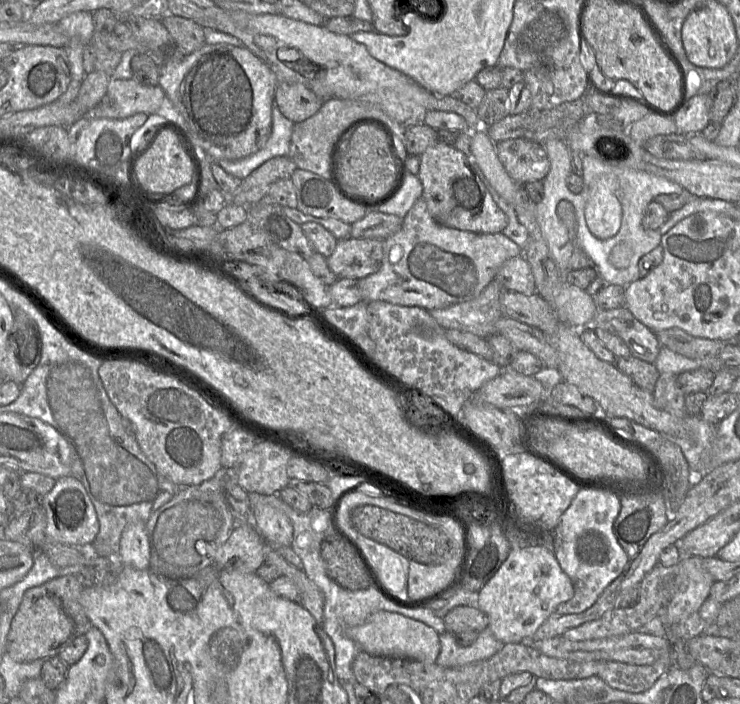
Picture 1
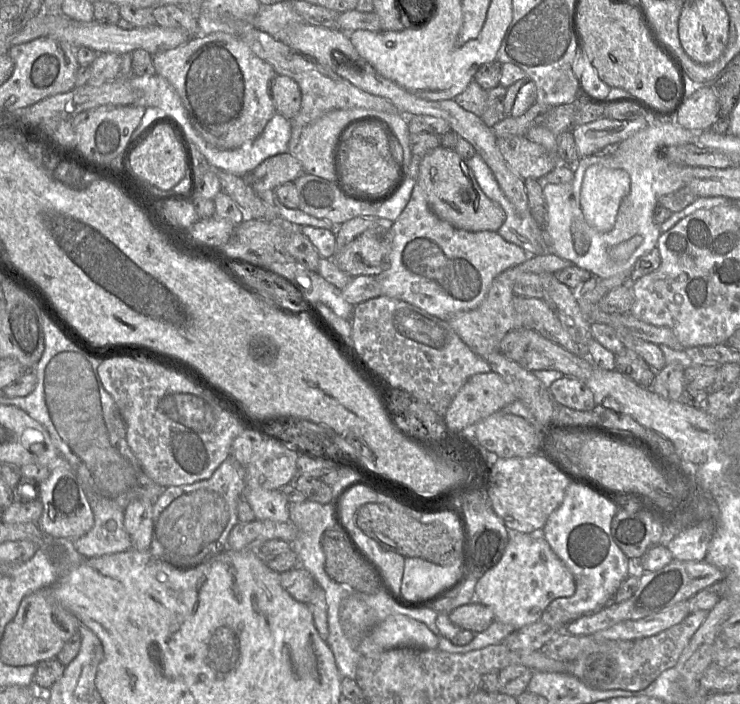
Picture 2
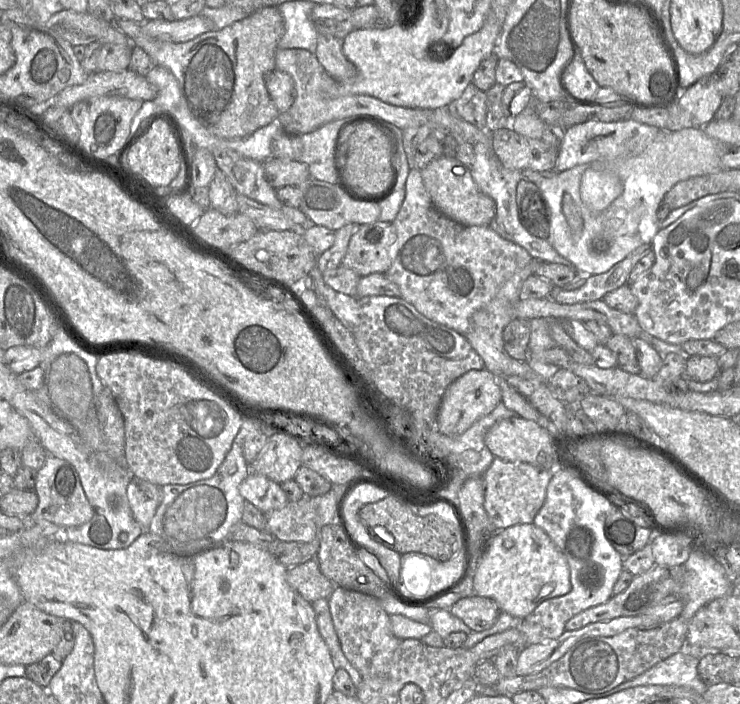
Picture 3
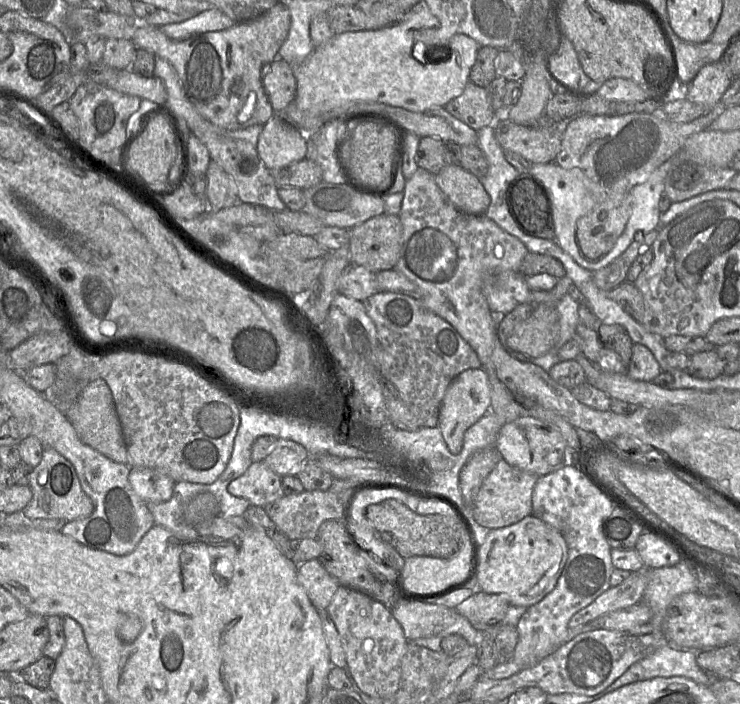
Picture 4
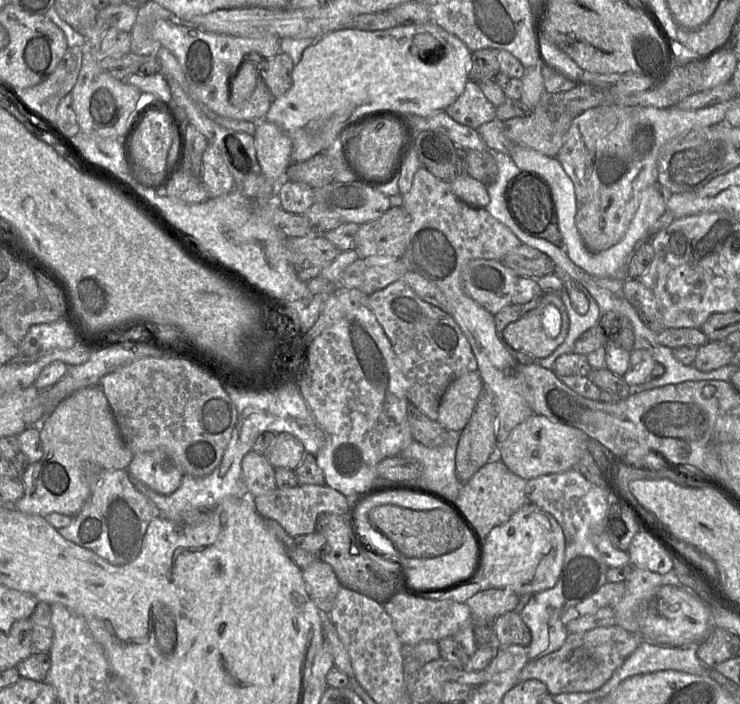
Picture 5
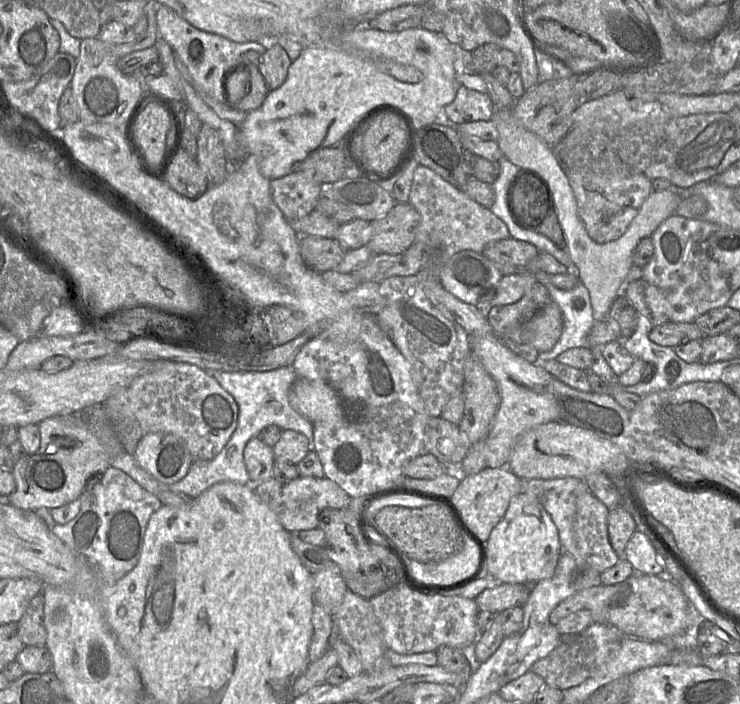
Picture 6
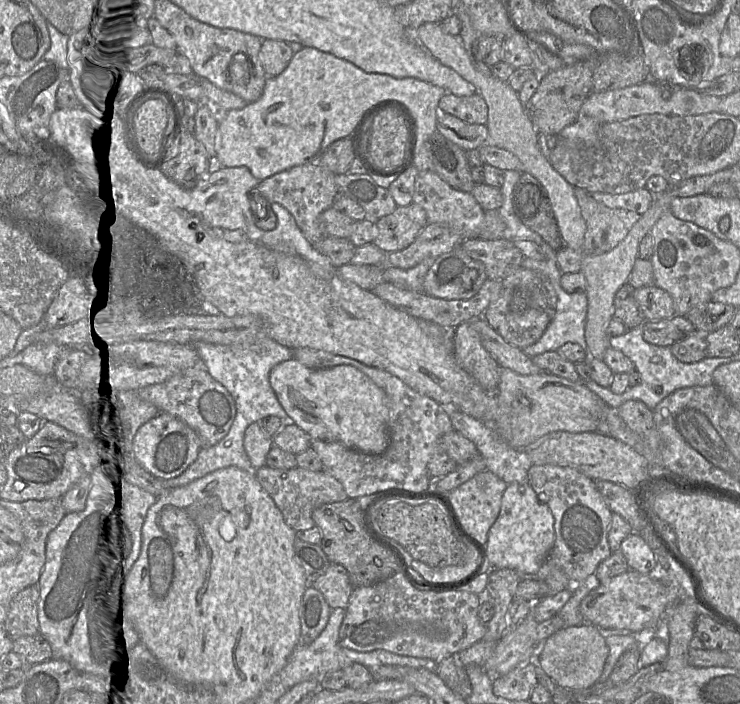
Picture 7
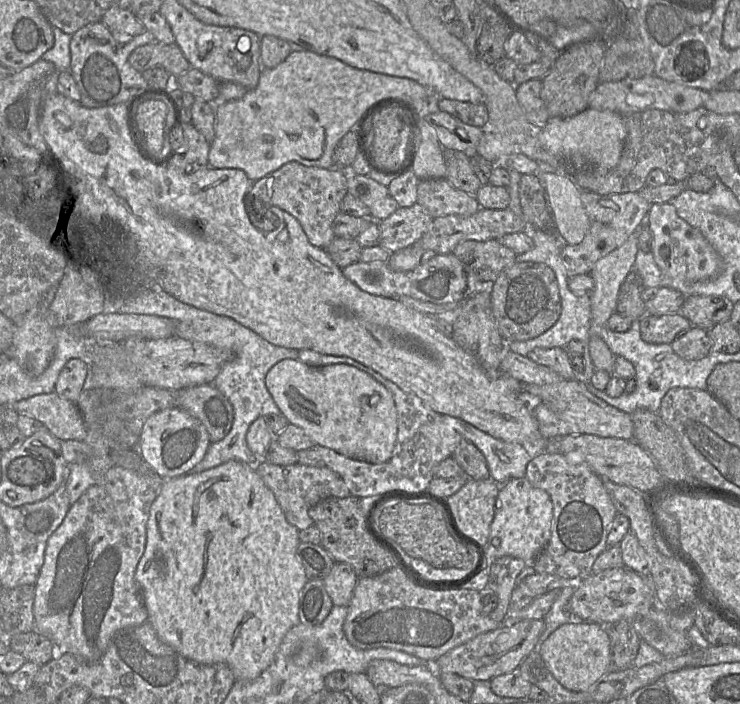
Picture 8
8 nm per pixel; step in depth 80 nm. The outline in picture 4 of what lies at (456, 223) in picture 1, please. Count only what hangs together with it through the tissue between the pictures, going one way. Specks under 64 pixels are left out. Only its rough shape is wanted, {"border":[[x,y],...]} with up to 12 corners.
{"border":[[461,165],[435,174],[446,198],[460,211],[482,215],[490,196]]}

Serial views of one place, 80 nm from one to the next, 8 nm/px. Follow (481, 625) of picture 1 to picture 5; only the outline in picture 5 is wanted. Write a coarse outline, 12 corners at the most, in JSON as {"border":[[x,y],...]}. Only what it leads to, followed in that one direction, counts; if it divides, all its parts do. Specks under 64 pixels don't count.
{"border":[[484,587],[465,603],[472,621],[514,611],[520,595]]}

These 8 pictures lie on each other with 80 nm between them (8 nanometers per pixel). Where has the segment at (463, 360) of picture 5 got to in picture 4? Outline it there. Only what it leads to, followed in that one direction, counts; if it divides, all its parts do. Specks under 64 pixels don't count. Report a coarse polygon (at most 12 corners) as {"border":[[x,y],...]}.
{"border":[[411,296],[362,302],[375,367],[419,427],[453,379],[481,368],[450,323]]}

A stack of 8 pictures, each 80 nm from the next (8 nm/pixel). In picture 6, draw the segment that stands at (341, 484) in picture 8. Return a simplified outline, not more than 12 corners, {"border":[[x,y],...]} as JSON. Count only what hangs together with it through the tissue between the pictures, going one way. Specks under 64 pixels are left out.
{"border":[[274,477],[254,486],[289,532],[318,528],[352,498],[334,481]]}

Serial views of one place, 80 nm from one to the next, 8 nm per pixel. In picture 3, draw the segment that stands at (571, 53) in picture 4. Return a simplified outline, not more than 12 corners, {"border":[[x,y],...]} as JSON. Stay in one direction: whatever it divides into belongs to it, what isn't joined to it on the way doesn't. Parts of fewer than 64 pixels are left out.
{"border":[[573,41],[574,56],[562,72],[571,98],[592,101],[600,89]]}

